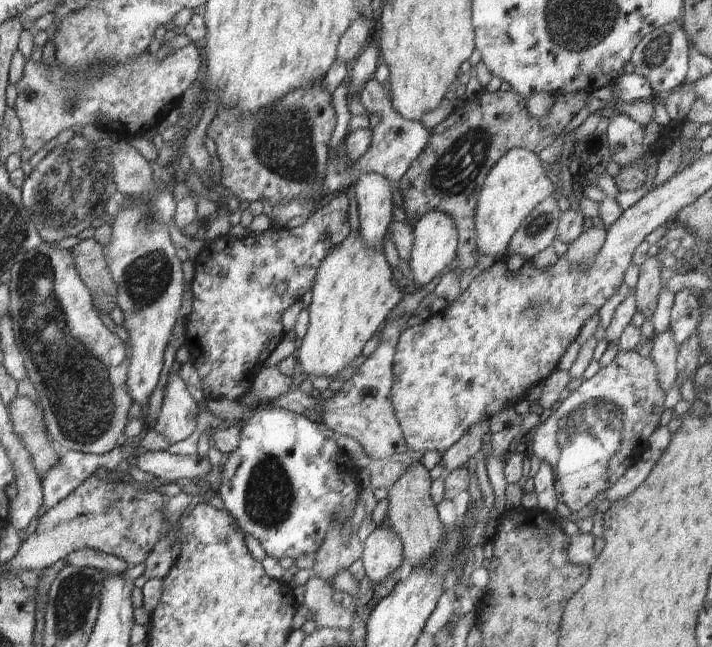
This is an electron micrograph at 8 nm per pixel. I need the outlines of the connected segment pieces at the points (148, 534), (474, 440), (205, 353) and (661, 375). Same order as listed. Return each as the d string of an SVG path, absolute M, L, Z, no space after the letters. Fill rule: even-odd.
M90 475L63 501L48 509L44 515L40 515L36 530L20 545L18 554L10 561L11 574L8 578L20 578L25 570L34 570L40 574L42 570L51 567L60 559L66 562L70 552L82 550L82 548L92 548L92 550L114 555L130 567L142 565L152 549L174 530L174 526L167 526L162 498L157 491L144 491L124 481L106 481L96 475Z
M484 417L476 422L469 431L466 431L450 448L447 448L441 454L440 465L444 466L444 475L458 467L466 466L466 462L470 458L476 457L476 454L481 451L484 436L490 432L491 422Z
M344 192L332 196L326 202L322 203L321 206L314 210L309 216L309 219L302 224L301 227L296 227L295 229L284 229L284 228L274 228L270 227L264 232L251 233L250 236L246 236L238 239L232 235L224 235L219 239L205 239L205 245L201 248L200 252L195 258L195 275L191 283L192 291L192 310L188 316L186 316L185 324L185 347L187 348L190 356L190 361L198 370L201 378L201 387L207 399L221 399L225 398L231 401L237 401L244 394L247 394L250 388L253 387L255 378L257 374L263 369L264 362L269 357L276 346L280 344L283 338L286 336L284 327L282 326L282 314L294 304L299 304L303 294L313 287L318 267L322 262L322 259L328 254L330 249L333 249L342 239L347 237L347 234L351 231L350 224L348 223L348 197ZM278 284L287 284L286 291L280 295L276 293L276 286Z
M670 328L655 334L650 358L657 368L658 380L666 392L677 377L677 352L679 351Z

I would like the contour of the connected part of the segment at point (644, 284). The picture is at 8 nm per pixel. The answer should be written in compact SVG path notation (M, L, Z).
M647 256L646 260L639 266L639 277L635 286L635 299L637 310L645 316L645 320L652 320L657 307L657 300L663 283L660 279L662 264L656 256Z

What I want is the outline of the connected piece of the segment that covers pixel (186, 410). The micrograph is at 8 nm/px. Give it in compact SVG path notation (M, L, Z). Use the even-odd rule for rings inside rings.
M172 373L163 392L162 406L154 430L171 443L188 438L196 428L199 407L179 373Z

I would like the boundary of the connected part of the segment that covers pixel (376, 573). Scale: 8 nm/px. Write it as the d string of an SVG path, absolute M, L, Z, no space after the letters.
M387 524L376 527L363 543L365 547L360 559L365 574L374 586L401 565L404 557L403 544L398 534Z

